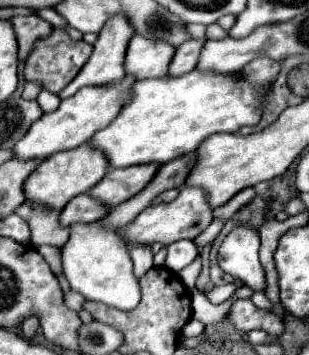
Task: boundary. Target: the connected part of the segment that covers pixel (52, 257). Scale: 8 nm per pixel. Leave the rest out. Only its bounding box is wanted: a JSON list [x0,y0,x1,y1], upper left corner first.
[36,245,63,275]

